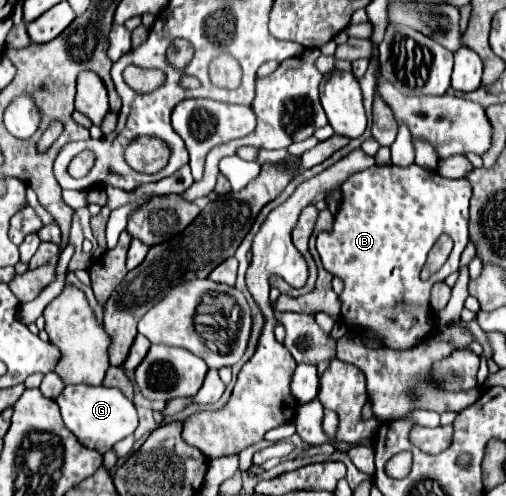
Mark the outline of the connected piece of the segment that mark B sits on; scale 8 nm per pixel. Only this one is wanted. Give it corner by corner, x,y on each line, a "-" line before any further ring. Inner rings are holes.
411,164
407,168
399,168
399,166
373,166
373,168
367,168
365,172
357,172
355,176
351,176
343,186
341,186
341,192
343,192
343,204
335,216
335,224
333,224
333,232
321,232
317,236
317,252
323,260
323,266
327,272
331,272
333,276
339,276
343,282
345,282
345,290
341,292
339,300
341,300
341,318
343,322
349,322
351,326
359,326
359,328
367,328
367,332
373,332
377,340
381,340
387,348
395,348
395,350
407,350
407,348
413,348
417,342
421,342
433,328
433,314
429,312
429,292
431,292
431,286
435,282
443,282
449,274
457,272
459,270
459,258
461,258
461,252
465,250
465,246
469,244
469,232
467,232
467,222
469,222
469,198
471,198
471,188
469,188
469,180
461,178
461,180
449,180
449,178
443,178
439,172
435,170
423,170
421,166
417,164
-
441,234
449,234
455,242
453,246
453,252
449,256
449,260
433,274
429,276
427,280
421,280
421,268
427,260
427,252
431,250
431,246
435,244
435,240
441,236

